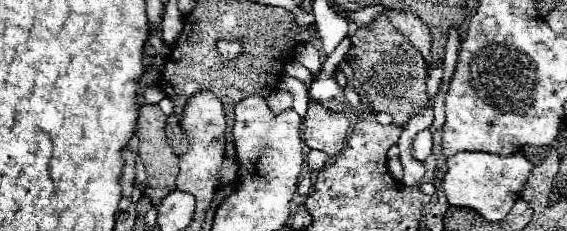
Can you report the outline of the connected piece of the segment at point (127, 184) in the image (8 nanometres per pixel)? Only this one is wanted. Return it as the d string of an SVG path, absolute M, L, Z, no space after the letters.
M129 150L123 152L125 156L125 168L123 168L123 176L121 176L121 188L123 188L123 200L119 202L119 212L125 212L131 204L131 192L133 192L133 182L135 182L135 158Z

